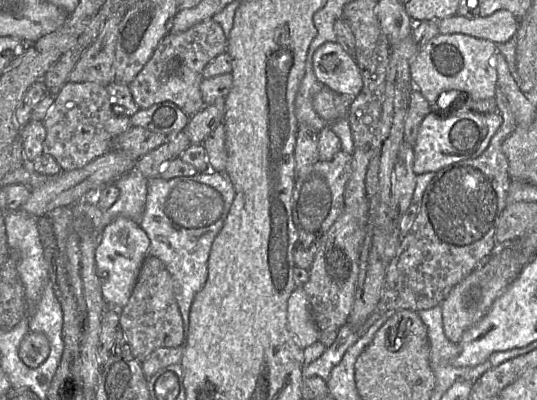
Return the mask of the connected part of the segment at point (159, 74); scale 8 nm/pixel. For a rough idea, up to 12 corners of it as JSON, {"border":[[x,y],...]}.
{"border":[[212,18],[169,32],[128,85],[140,109],[205,106],[205,66],[226,51]]}

